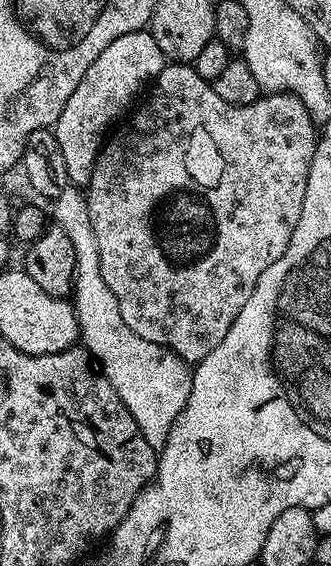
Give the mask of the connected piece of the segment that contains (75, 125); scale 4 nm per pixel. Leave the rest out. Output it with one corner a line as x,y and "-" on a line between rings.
148,31
119,35
115,43
99,51
99,59
87,67
87,75
79,79
79,87
71,91
71,99
67,99
56,125
52,126
55,139
59,139
59,152
67,167
70,186
88,186
101,147
107,140
107,134
114,128
113,120
138,100
139,94
157,78
165,64
167,62
163,51
159,51
159,43
155,43
153,34

